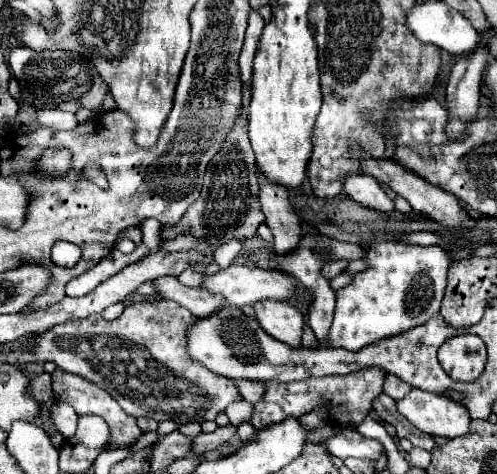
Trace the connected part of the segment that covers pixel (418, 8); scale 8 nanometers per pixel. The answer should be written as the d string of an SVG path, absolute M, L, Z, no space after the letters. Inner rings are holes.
M438 1L416 3L412 7L412 11L408 11L406 25L422 43L432 43L452 55L468 55L468 53L476 51L476 47L480 47L480 33L472 27L472 23L442 1L440 3Z

